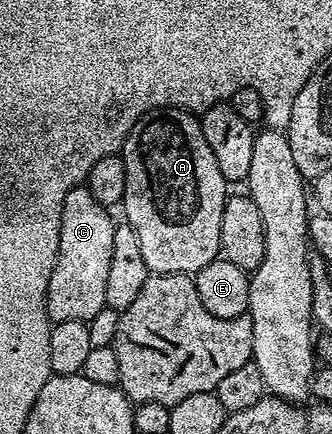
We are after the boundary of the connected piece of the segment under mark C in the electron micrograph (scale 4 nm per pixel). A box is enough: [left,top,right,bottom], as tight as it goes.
[46,184,116,324]

